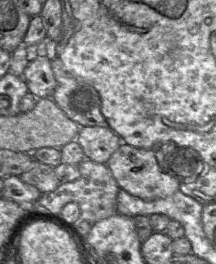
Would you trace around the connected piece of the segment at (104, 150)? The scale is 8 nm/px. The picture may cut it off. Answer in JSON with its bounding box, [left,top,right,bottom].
[76,126,122,164]

